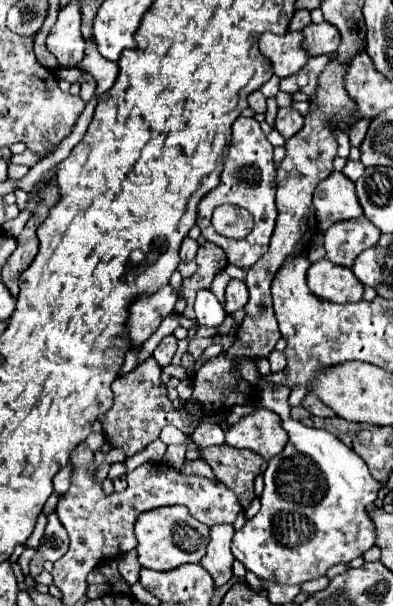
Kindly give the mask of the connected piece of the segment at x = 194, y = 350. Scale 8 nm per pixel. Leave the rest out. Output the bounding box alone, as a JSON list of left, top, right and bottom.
[188,337,214,359]

